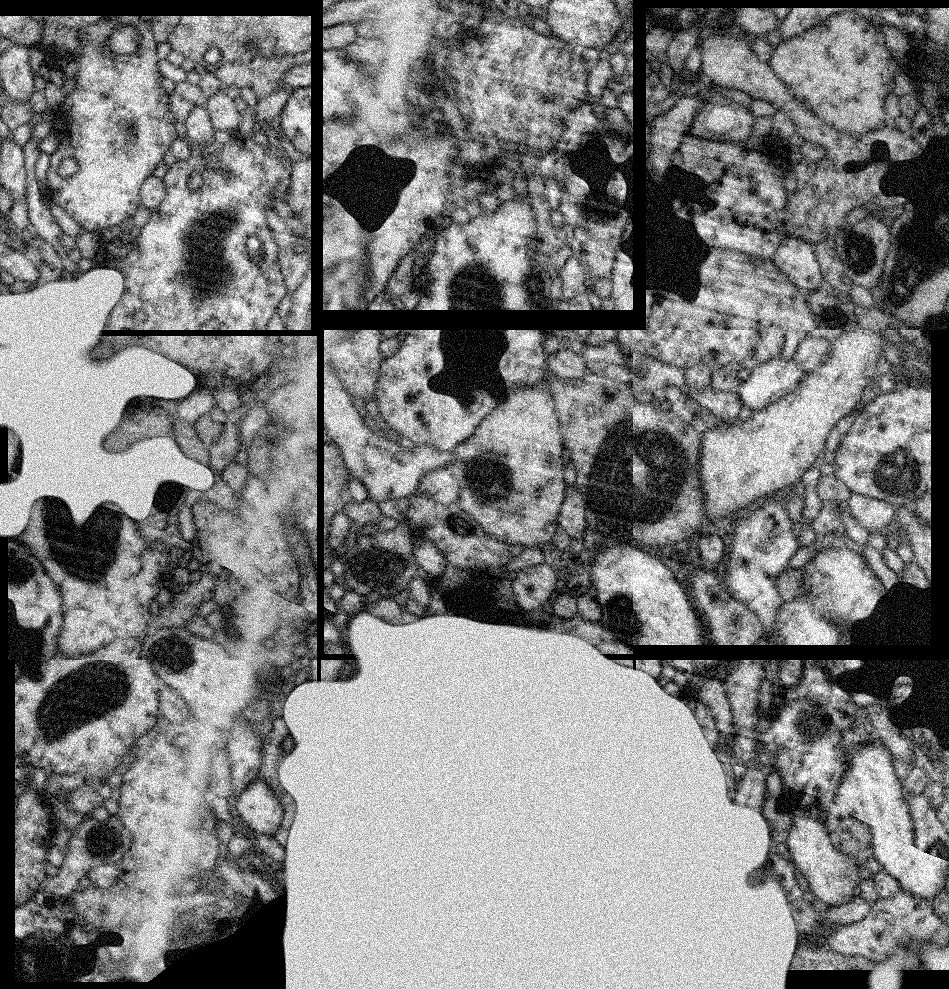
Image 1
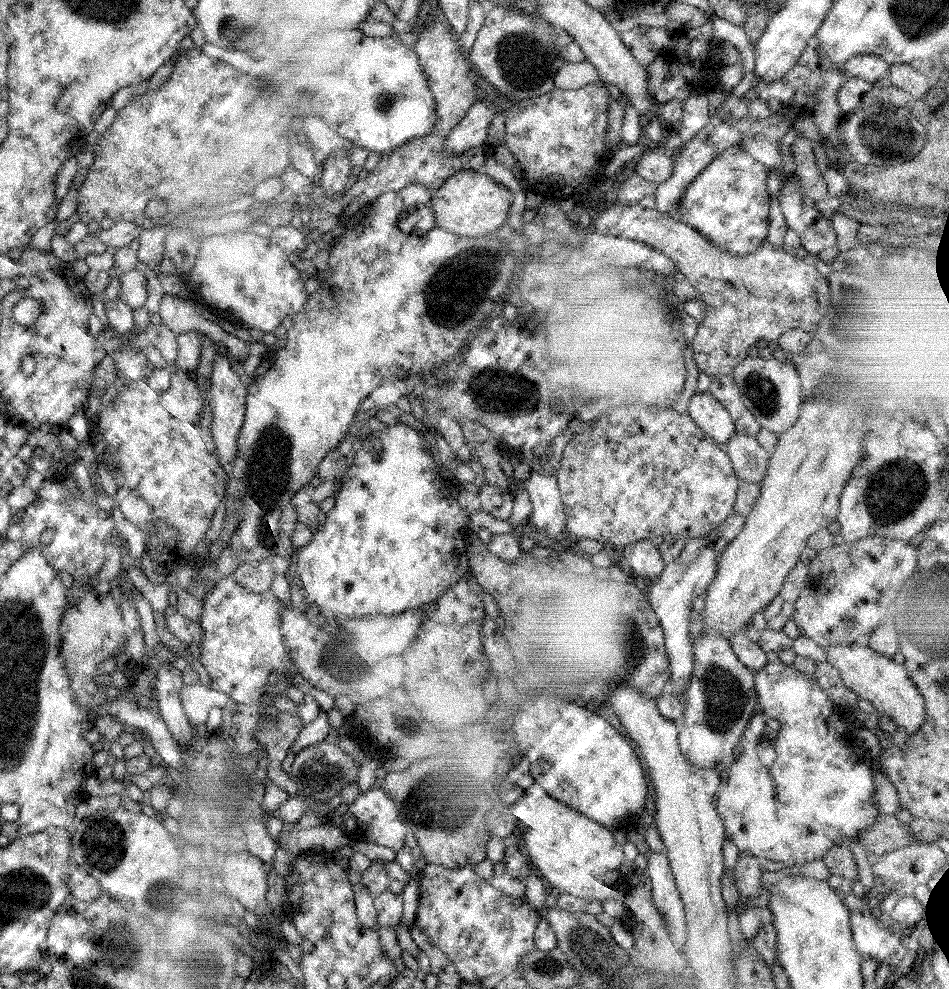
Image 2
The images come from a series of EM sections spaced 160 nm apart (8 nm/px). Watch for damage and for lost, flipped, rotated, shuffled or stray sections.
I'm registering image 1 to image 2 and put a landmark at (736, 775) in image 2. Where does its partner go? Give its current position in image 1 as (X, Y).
(771, 612)

